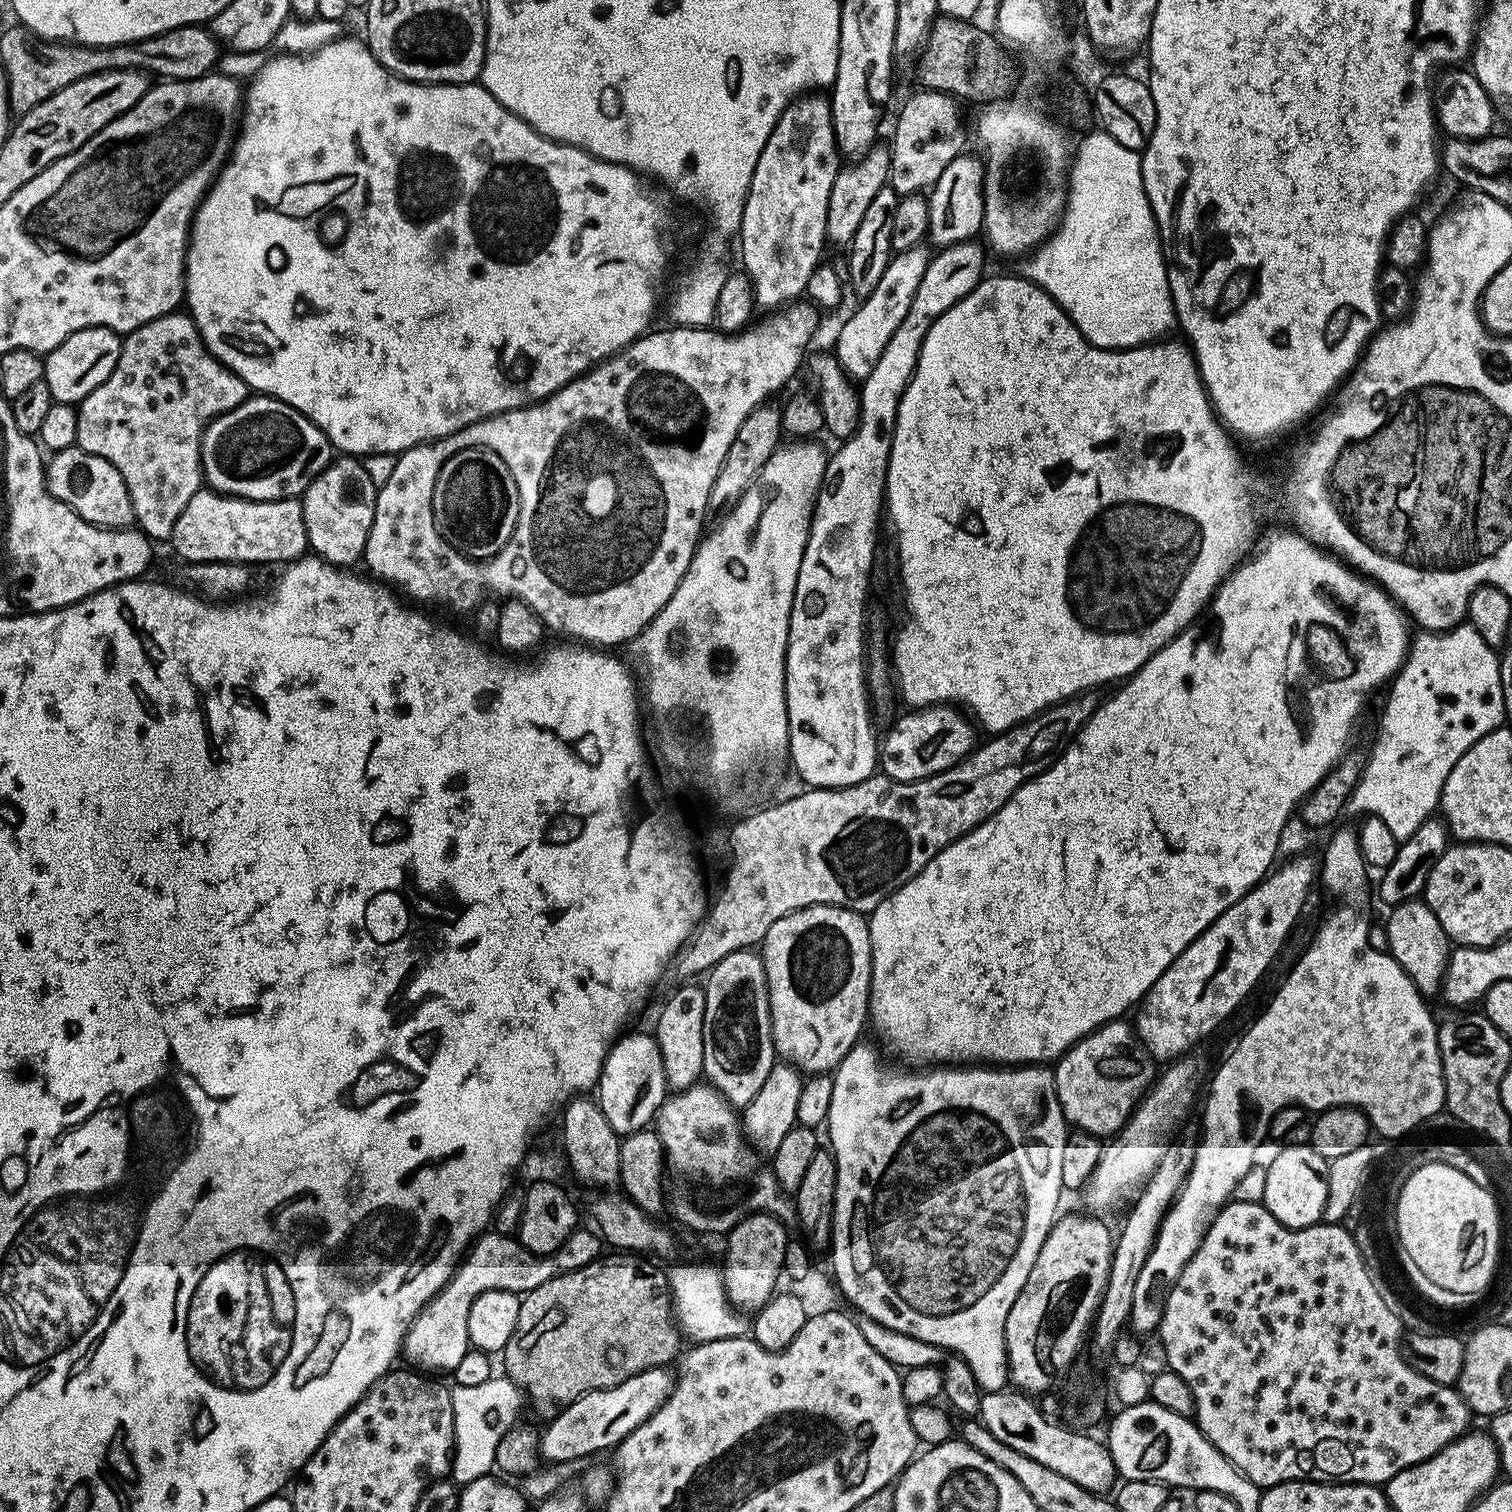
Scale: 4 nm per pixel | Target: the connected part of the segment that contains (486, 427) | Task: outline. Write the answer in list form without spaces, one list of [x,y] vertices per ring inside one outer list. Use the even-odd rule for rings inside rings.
[[[793,302],[765,315],[768,316],[765,320],[757,319],[743,332],[735,334],[725,334],[708,326],[702,328],[667,326],[668,328],[662,329],[661,332],[649,330],[621,352],[591,368],[578,379],[571,380],[569,384],[562,386],[562,390],[547,396],[539,404],[529,404],[526,408],[499,412],[496,416],[488,416],[454,434],[444,436],[441,440],[430,440],[427,444],[416,444],[413,448],[408,448],[396,456],[396,465],[394,471],[390,473],[390,482],[379,485],[374,506],[374,522],[370,526],[370,534],[366,538],[362,557],[363,567],[368,567],[367,571],[377,581],[399,590],[412,602],[437,600],[442,607],[449,608],[452,612],[475,613],[480,605],[485,603],[487,596],[484,595],[493,592],[496,596],[502,596],[501,598],[520,600],[536,612],[545,629],[552,631],[553,628],[554,631],[561,632],[564,635],[561,637],[569,641],[583,642],[588,646],[624,643],[627,645],[647,628],[648,623],[660,613],[662,606],[666,606],[666,602],[688,573],[688,567],[696,553],[696,545],[700,543],[702,533],[705,531],[704,515],[709,515],[710,512],[708,507],[710,490],[718,478],[718,470],[722,470],[726,450],[730,450],[730,442],[734,442],[734,434],[738,434],[738,426],[742,426],[744,419],[771,397],[768,396],[771,392],[778,391],[799,368],[801,371],[806,353],[809,351],[808,343],[811,342],[812,335],[820,324],[819,315],[821,316],[821,313],[815,304]],[[463,448],[489,448],[490,451],[496,452],[495,459],[504,464],[510,470],[510,474],[514,474],[520,486],[520,513],[514,534],[507,546],[497,556],[492,556],[488,560],[474,560],[470,556],[461,556],[456,549],[451,548],[444,541],[434,522],[432,499],[438,470],[442,470],[442,466],[453,458],[459,457],[456,455]]]

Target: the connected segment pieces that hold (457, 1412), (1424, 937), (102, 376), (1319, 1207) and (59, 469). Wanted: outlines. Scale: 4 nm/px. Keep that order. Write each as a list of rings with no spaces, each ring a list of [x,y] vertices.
[[[491,1378],[480,1386],[452,1388],[456,1450],[452,1457],[451,1479],[463,1486],[493,1471],[498,1442],[517,1423],[522,1393],[515,1382],[507,1378]]]
[[[1423,899],[1407,900],[1395,905],[1386,921],[1388,930],[1388,952],[1410,974],[1414,986],[1421,996],[1432,998],[1439,993],[1444,978],[1444,967],[1448,965],[1450,955],[1450,941],[1448,935],[1442,930],[1442,922],[1434,918],[1434,910],[1425,904]]]
[[[87,328],[70,334],[62,346],[47,353],[44,356],[44,381],[50,386],[53,401],[76,406],[95,388],[102,386],[118,362],[121,343],[121,337],[109,328]]]
[[[1285,1143],[1284,1149],[1266,1164],[1266,1194],[1263,1206],[1282,1226],[1309,1228],[1321,1223],[1326,1206],[1328,1185],[1328,1161],[1312,1149],[1311,1144]]]
[[[75,446],[53,452],[46,464],[46,479],[48,493],[66,502],[66,506],[73,508],[86,522],[100,528],[133,527],[136,515],[126,490],[126,482],[122,482],[122,474],[118,474],[118,470],[114,470],[106,458],[98,458]]]

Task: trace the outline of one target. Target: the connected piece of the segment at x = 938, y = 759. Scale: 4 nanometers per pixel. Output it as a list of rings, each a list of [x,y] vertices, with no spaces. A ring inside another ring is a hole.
[[[947,703],[920,706],[917,712],[897,715],[892,726],[879,741],[878,768],[883,775],[904,784],[911,780],[927,780],[929,776],[945,772],[966,759],[978,744],[973,721],[959,707]]]

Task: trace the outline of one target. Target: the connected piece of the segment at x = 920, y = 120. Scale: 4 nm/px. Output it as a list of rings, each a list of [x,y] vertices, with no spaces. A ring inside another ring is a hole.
[[[919,91],[901,106],[896,116],[896,129],[892,132],[892,168],[888,171],[888,184],[899,197],[931,189],[938,178],[942,178],[942,170],[965,151],[964,120],[960,117],[961,105],[957,97],[947,92]]]

